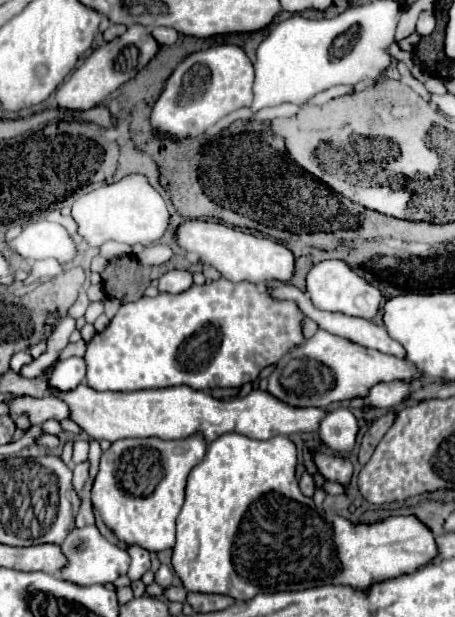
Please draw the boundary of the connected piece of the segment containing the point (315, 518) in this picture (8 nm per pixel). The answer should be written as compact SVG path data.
M222 434L220 438L216 438L208 450L204 460L192 468L190 476L188 476L188 484L186 484L186 500L184 506L178 514L176 520L176 546L174 546L174 554L172 554L172 566L174 572L180 576L184 588L188 592L208 592L208 594L228 594L234 600L250 600L254 598L258 592L280 592L280 590L304 590L310 586L322 586L322 584L348 584L354 588L368 588L374 582L380 580L388 580L388 578L396 578L400 574L406 572L414 572L422 566L426 566L428 562L432 562L436 558L436 544L434 544L434 534L422 524L418 522L414 516L392 516L384 522L378 524L350 524L348 520L336 516L336 514L326 514L326 518L320 518L312 498L306 498L300 488L298 488L298 480L296 480L296 446L290 438L286 436L274 436L270 440L252 440L248 436L242 434Z

